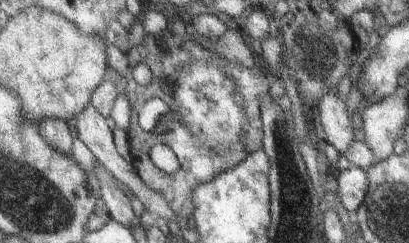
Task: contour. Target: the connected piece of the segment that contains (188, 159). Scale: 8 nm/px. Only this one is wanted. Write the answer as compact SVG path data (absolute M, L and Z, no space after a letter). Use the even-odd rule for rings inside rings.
M133 116L129 120L126 131L128 136L129 154L131 155L130 164L136 175L141 179L141 182L153 192L158 192L166 200L171 210L180 217L190 219L194 209L191 200L191 191L198 184L211 180L223 171L229 170L238 162L243 160L250 152L256 151L261 146L261 132L257 132L257 140L249 140L247 138L247 130L243 132L243 140L238 140L236 143L229 145L225 150L223 149L208 149L200 145L193 137L192 132L189 132L184 123L173 122L173 124L157 124L157 130L146 133L141 130L138 125L137 116ZM153 144L162 144L168 146L171 152L178 160L177 170L170 173L161 172L158 168L153 166L149 160L148 150Z

